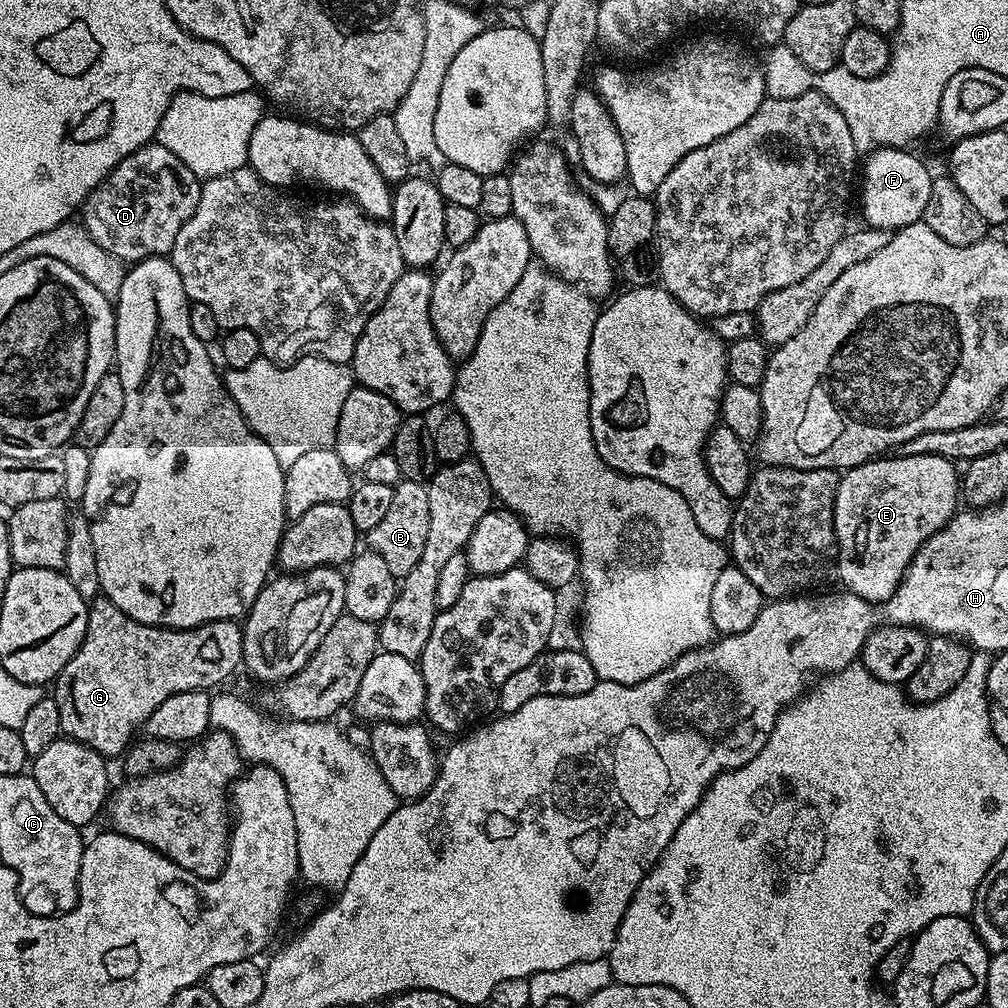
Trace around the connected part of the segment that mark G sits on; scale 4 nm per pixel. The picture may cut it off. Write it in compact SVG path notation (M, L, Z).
M101 594L88 605L84 641L54 681L58 714L62 714L61 733L69 740L90 746L105 758L123 757L150 714L154 714L170 694L182 694L182 690L215 689L220 686L215 684L222 683L236 667L241 667L243 658L244 630L235 620L219 620L197 628L159 628L139 624L134 618L122 614L114 602Z

